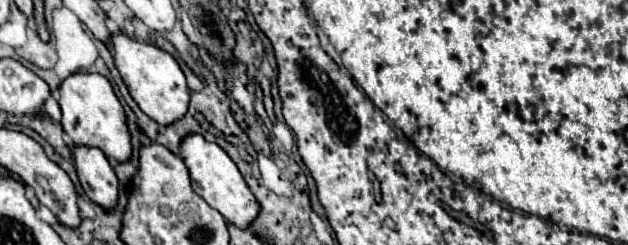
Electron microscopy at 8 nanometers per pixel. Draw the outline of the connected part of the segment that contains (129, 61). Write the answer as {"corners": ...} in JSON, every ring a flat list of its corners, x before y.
{"corners":[[126,33,112,35,110,47,112,47,116,69,124,79,124,85,128,87,132,99,148,117,152,117,160,125,170,125,172,121,180,119,188,111,190,91,186,87,186,77,178,61,168,51,150,45,146,41,138,41,136,37,130,37]]}

